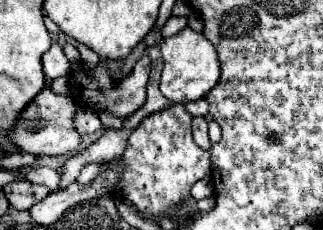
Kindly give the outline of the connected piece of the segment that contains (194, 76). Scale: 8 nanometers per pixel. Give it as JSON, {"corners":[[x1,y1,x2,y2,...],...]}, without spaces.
{"corners":[[186,26,178,34,164,38,160,42,160,52,164,60,164,70,160,76,160,90,174,104,200,100,220,78,220,64,218,64,216,50,204,38,202,32,194,32,192,28]]}

